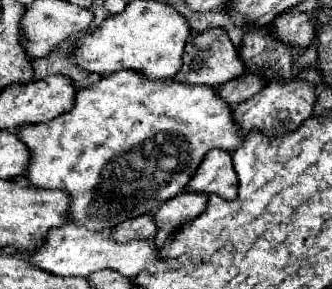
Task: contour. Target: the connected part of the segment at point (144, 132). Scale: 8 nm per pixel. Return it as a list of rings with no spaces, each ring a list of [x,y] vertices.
[[[118,71],[80,89],[74,107],[52,121],[22,125],[16,133],[30,151],[24,177],[32,187],[64,189],[70,195],[70,221],[90,231],[114,229],[126,219],[152,213],[164,201],[184,191],[186,183],[198,169],[210,149],[236,151],[242,145],[240,127],[232,119],[232,111],[210,87],[190,87],[166,81],[150,81],[134,71]]]

